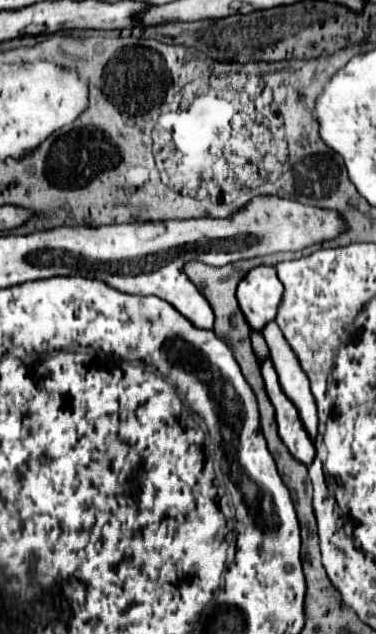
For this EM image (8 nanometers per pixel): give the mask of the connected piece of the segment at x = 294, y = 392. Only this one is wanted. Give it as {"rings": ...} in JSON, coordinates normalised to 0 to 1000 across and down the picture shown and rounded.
{"rings":[[[718,508],[702,521],[702,536],[718,549],[718,565],[723,574],[739,587],[750,615],[761,618],[761,625],[782,634],[782,640],[798,650],[798,659],[814,672],[814,681],[824,685],[824,691],[840,691],[840,672],[846,672],[846,656],[840,656],[840,637],[835,637],[835,625],[824,618],[824,603],[809,590],[809,584],[793,574],[793,565],[782,562],[777,549],[766,546],[761,533],[750,530],[745,517]]]}

